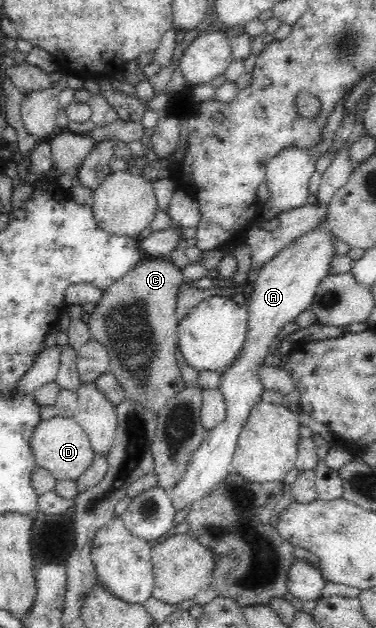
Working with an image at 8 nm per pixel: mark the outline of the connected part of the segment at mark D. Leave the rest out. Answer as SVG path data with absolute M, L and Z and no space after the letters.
M60 415L48 420L40 420L32 436L30 447L36 457L36 464L56 477L56 480L75 481L92 464L94 451L92 450L89 436L84 429L74 420L74 417L66 418Z

